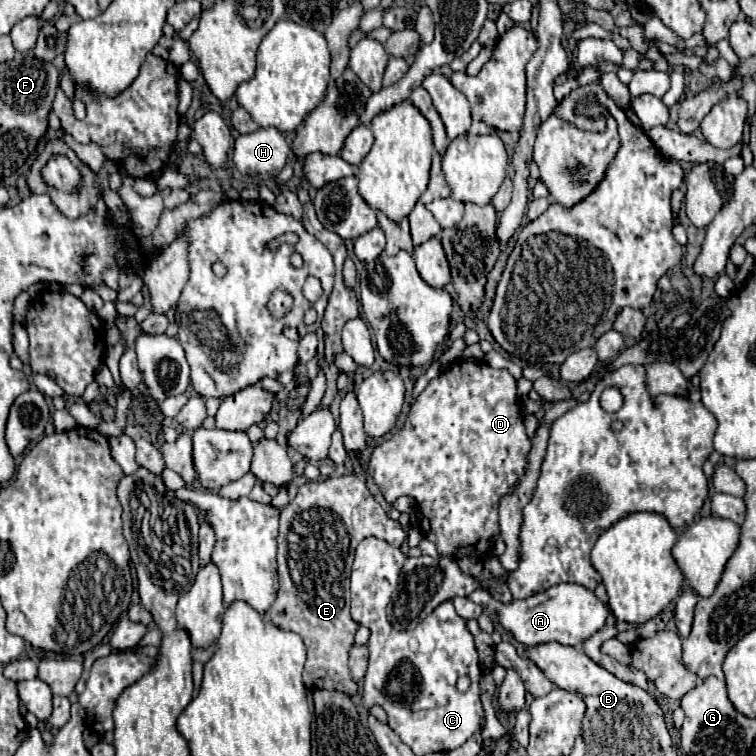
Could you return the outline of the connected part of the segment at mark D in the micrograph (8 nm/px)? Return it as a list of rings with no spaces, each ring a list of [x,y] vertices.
[[[458,360],[448,372],[444,372],[438,378],[428,382],[428,386],[420,392],[420,396],[412,404],[402,430],[396,432],[390,440],[384,440],[380,446],[374,448],[370,462],[368,462],[368,470],[388,502],[394,502],[398,496],[410,496],[416,502],[416,508],[422,512],[418,526],[420,526],[422,534],[430,542],[436,544],[436,548],[442,556],[454,556],[456,548],[462,548],[470,556],[470,554],[478,552],[480,540],[490,540],[492,536],[496,536],[500,532],[500,528],[498,528],[498,500],[506,492],[510,492],[510,488],[514,488],[514,484],[518,484],[518,476],[522,476],[522,468],[526,468],[526,452],[530,452],[530,440],[524,430],[524,414],[520,408],[520,400],[516,394],[516,380],[512,378],[512,374],[508,370],[494,370],[492,366],[488,366],[484,362]]]

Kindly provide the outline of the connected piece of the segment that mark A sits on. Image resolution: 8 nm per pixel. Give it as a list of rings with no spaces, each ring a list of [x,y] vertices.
[[[572,582],[552,586],[544,592],[536,592],[528,598],[512,600],[508,604],[492,598],[488,592],[474,592],[470,600],[474,600],[486,612],[490,612],[504,630],[508,630],[518,642],[526,646],[544,644],[544,642],[560,642],[568,646],[582,644],[594,632],[604,628],[604,622],[608,616],[608,608],[596,598],[592,590],[580,584],[572,584]]]

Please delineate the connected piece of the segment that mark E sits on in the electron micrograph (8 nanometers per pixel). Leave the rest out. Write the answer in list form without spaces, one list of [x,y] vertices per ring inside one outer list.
[[[356,474],[330,476],[320,482],[310,482],[298,488],[298,494],[280,514],[280,534],[278,534],[278,596],[270,610],[266,612],[274,624],[286,630],[294,630],[304,638],[308,648],[308,660],[304,666],[306,688],[326,688],[338,690],[348,696],[358,692],[358,684],[350,678],[348,670],[348,650],[354,644],[354,634],[358,624],[350,620],[350,568],[354,560],[356,546],[366,536],[378,536],[390,544],[404,544],[406,532],[398,520],[392,520],[386,510],[376,502],[366,482]]]

